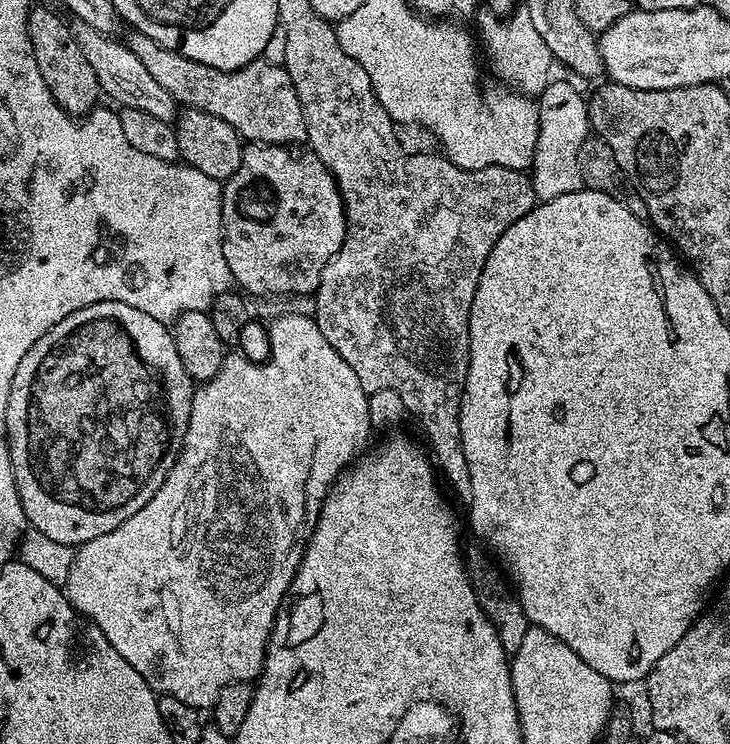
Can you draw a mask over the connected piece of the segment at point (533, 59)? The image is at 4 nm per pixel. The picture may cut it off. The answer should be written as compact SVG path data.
M517 6L506 18L484 14L480 20L480 36L484 39L484 48L488 51L493 66L500 71L500 76L504 79L501 81L507 82L513 89L529 98L539 97L540 91L548 85L553 75L554 61L550 46L546 46L546 42L542 42L539 37L538 30L534 30L534 22L530 22L530 14L526 9Z

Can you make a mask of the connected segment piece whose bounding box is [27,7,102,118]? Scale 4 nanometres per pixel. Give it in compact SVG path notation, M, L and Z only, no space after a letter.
M33 7L28 13L27 22L34 62L38 62L42 82L46 82L61 110L73 118L87 117L97 107L99 100L96 99L101 99L102 93L90 62L86 62L82 50L78 50L69 21L64 21L52 8Z

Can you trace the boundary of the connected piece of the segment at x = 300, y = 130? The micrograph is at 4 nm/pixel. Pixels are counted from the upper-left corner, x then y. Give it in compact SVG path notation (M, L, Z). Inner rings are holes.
M133 31L131 35L126 40L128 48L138 56L138 62L146 66L151 77L166 89L166 94L176 99L177 105L197 108L214 114L214 118L222 118L222 122L230 122L244 142L296 146L299 140L307 141L304 115L283 63L271 64L268 58L257 58L238 70L227 72L166 50L166 46L141 32Z

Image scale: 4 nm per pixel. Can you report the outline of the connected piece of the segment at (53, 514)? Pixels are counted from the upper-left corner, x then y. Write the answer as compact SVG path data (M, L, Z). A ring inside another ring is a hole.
M100 300L94 306L86 306L70 314L70 318L62 318L58 326L46 330L46 334L42 334L42 338L38 338L38 342L34 342L34 346L26 350L26 358L18 362L18 370L14 370L14 382L10 386L10 398L6 406L10 462L28 524L42 530L46 538L54 538L54 542L79 546L90 542L90 538L98 538L98 534L110 534L110 530L122 526L126 518L138 514L138 510L142 510L142 506L146 506L146 502L154 498L158 486L162 486L166 478L168 447L172 444L172 435L175 432L177 435L178 430L182 430L188 424L193 391L194 381L182 366L178 350L174 350L172 333L166 327L165 321L150 318L150 314L134 310L134 306L126 306L126 302Z

